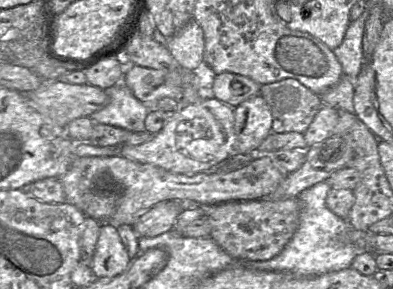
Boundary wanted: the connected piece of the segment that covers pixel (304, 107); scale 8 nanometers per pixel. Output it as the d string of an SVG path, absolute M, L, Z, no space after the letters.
M293 78L261 85L259 95L270 108L273 133L305 133L324 105L319 95Z

